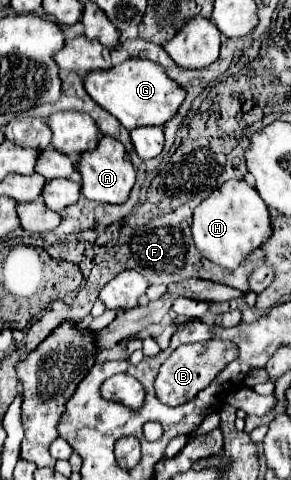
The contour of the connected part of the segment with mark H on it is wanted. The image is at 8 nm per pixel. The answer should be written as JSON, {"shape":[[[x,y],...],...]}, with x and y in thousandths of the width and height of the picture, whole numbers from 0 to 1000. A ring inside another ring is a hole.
{"shape":[[[780,377],[670,431],[656,465],[663,502],[684,527],[766,560],[814,560],[842,540],[931,494],[938,465],[918,427],[849,377]]]}

